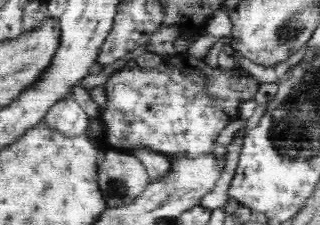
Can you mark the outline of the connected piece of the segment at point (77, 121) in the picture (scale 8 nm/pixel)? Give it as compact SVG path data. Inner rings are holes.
M63 98L46 112L43 124L66 135L81 135L89 132L92 118L74 98Z

